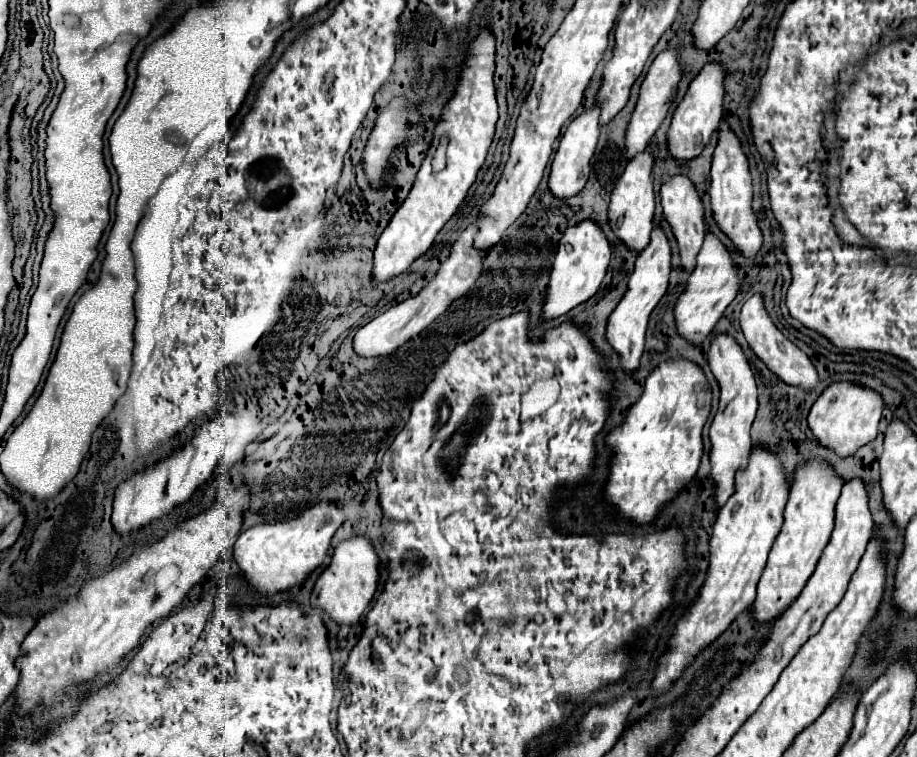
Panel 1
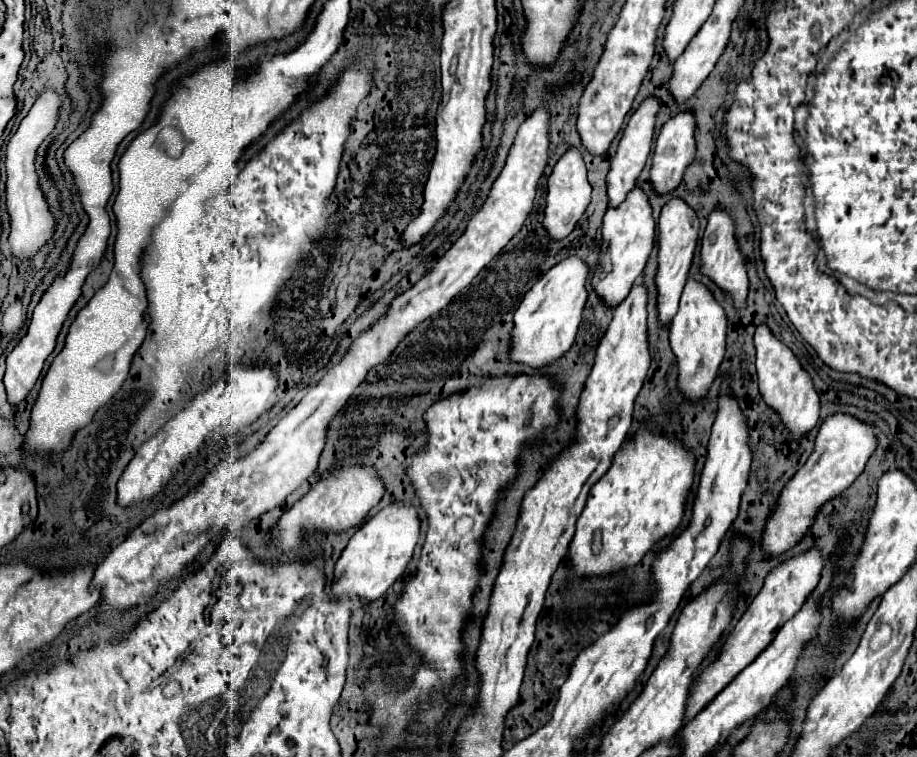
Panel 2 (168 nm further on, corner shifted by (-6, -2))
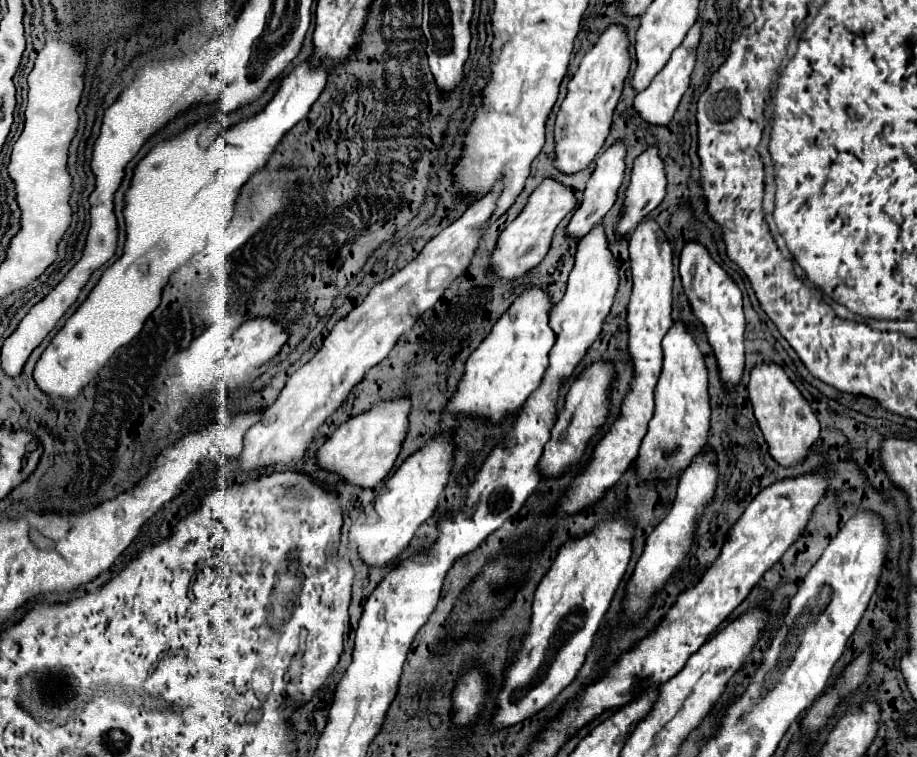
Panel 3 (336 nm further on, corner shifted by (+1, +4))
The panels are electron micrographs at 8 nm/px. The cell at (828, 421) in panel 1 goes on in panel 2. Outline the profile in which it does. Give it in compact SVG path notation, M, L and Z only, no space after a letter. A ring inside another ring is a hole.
M837 413L825 419L819 429L813 455L783 487L777 503L773 505L765 521L765 529L761 535L763 557L779 557L793 549L811 531L821 507L833 497L839 497L863 473L863 467L873 455L875 447L877 439L871 425L865 425L859 419L845 413Z

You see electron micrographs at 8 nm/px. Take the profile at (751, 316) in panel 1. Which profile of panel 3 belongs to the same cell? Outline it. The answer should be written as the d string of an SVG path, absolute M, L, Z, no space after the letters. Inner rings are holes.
M760 363L752 367L748 393L754 407L754 417L764 433L770 455L784 467L804 461L808 449L816 443L820 435L820 423L812 413L808 401L786 375L786 371L778 363Z

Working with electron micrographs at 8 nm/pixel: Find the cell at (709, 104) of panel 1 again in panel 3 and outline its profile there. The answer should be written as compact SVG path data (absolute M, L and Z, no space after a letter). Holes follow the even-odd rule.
M656 145L648 147L640 157L636 157L632 167L630 185L624 199L624 217L616 227L620 237L626 237L636 229L636 225L662 203L666 197L666 169L660 159Z

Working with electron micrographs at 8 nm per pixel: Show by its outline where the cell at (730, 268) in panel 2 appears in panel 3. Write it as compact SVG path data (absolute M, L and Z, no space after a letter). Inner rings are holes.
M688 241L680 253L680 277L684 291L690 299L692 311L704 325L708 341L714 349L720 377L728 385L740 381L744 369L744 311L742 311L742 291L736 281L712 259L706 245L698 241Z

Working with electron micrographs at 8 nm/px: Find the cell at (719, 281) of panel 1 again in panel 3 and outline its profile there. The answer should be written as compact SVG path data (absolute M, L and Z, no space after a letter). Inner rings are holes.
M674 321L664 341L664 363L658 385L654 389L654 417L648 423L648 433L642 439L638 455L638 473L648 481L650 477L670 479L686 469L696 453L706 445L710 429L708 403L708 369L704 355L684 321Z

